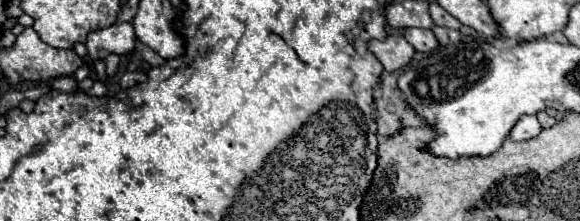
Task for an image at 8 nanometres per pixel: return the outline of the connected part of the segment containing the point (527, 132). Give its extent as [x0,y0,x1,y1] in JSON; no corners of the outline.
[510,116,542,140]

